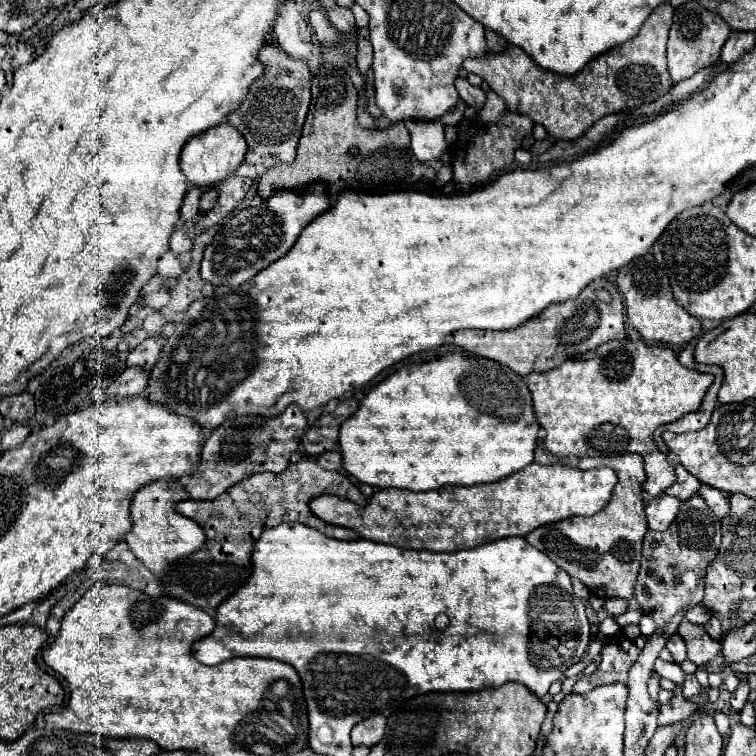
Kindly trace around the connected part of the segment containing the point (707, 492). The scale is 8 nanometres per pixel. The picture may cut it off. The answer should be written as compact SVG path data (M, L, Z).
M700 485L698 495L702 495L702 499L706 501L706 505L716 513L716 517L724 517L728 515L728 495L710 487L710 485Z

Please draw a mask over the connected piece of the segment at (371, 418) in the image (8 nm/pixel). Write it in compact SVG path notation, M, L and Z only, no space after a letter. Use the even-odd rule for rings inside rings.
M446 353L428 363L410 363L372 387L360 409L340 427L344 469L372 487L432 491L444 485L480 485L504 479L534 461L538 437L530 391L510 367L464 353Z

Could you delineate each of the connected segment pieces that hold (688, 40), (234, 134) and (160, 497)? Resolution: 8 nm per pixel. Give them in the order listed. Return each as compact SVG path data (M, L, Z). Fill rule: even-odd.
M688 1L676 7L674 23L668 37L668 71L672 83L688 79L696 75L700 69L716 65L720 59L720 49L726 43L728 35L730 35L730 27L726 25L726 21L720 15L704 9L700 3Z
M220 123L208 129L206 133L196 135L184 145L180 155L180 167L188 183L200 189L208 189L214 183L220 183L228 175L232 175L238 169L238 165L244 161L244 155L246 155L246 139L242 139L242 135L238 135L238 129L230 127L230 123Z
M154 481L150 485L144 485L132 499L130 513L134 525L126 535L126 543L158 581L162 581L162 575L166 575L166 571L170 571L180 557L198 551L202 543L206 543L202 527L198 527L198 523L194 523L192 519L176 513L176 501L187 499L186 491L176 481Z

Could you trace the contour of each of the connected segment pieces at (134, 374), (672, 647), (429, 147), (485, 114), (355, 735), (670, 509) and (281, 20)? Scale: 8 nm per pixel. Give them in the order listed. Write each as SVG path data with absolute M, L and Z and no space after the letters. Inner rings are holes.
M126 367L122 371L122 375L106 389L94 389L94 395L92 395L92 401L94 403L102 403L110 397L130 397L130 395L140 395L144 389L146 389L146 379L148 379L148 371L142 369L142 367Z
M678 633L670 635L666 647L668 647L668 651L672 653L672 657L674 657L676 663L682 663L682 661L686 659L686 645L684 645L684 639L682 639Z
M408 121L406 123L412 139L412 153L420 163L430 163L442 159L446 153L444 125L440 121Z
M488 91L488 93L486 93L486 103L484 103L484 107L480 109L478 117L480 117L484 123L496 123L496 121L502 117L504 111L506 111L504 101L502 101L494 91Z
M374 715L370 719L364 719L360 723L354 725L352 729L352 745L366 745L366 747L374 747L386 731L386 717L384 715Z
M670 495L654 497L646 507L648 527L654 529L654 531L668 529L668 525L674 521L674 517L678 513L678 507L680 507L680 499L678 497L670 497Z
M288 1L286 7L282 7L282 13L274 23L274 37L290 57L302 61L310 59L312 31L294 1Z

